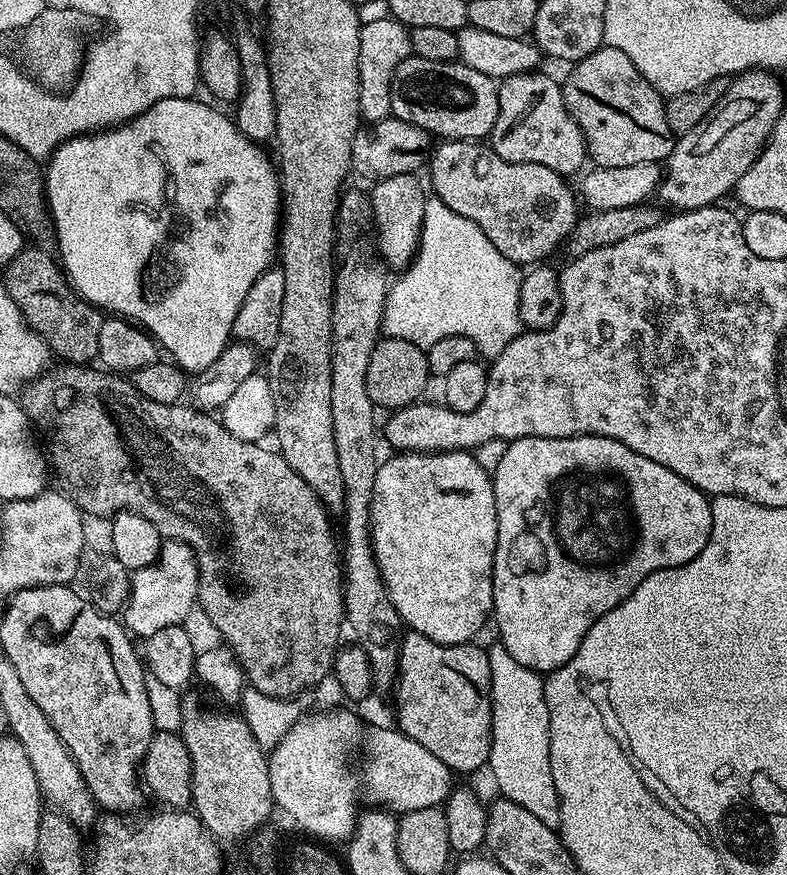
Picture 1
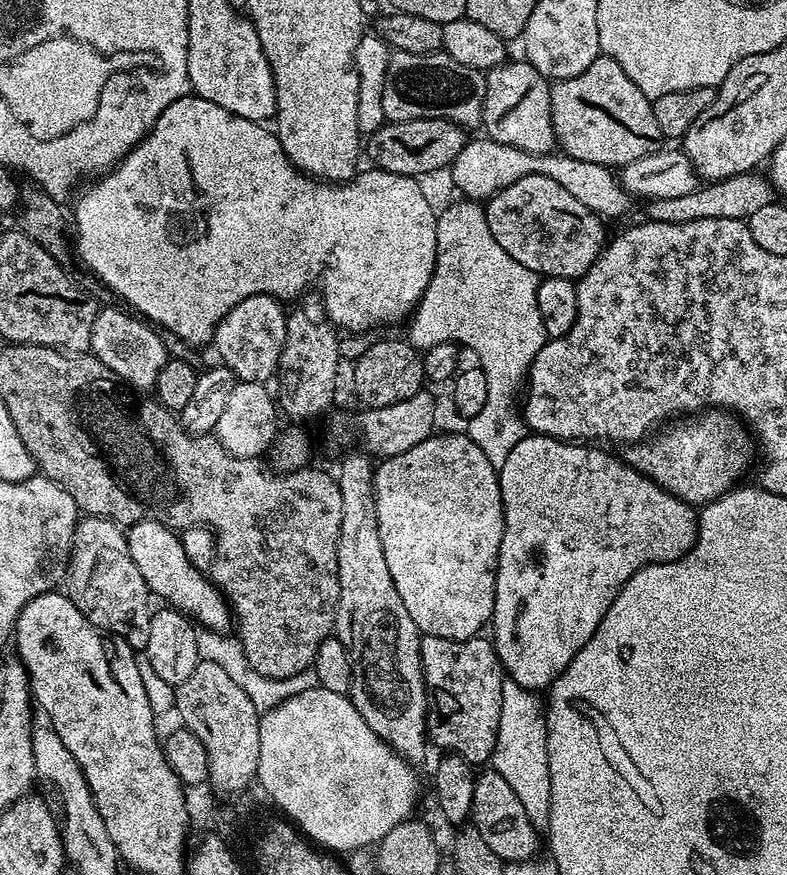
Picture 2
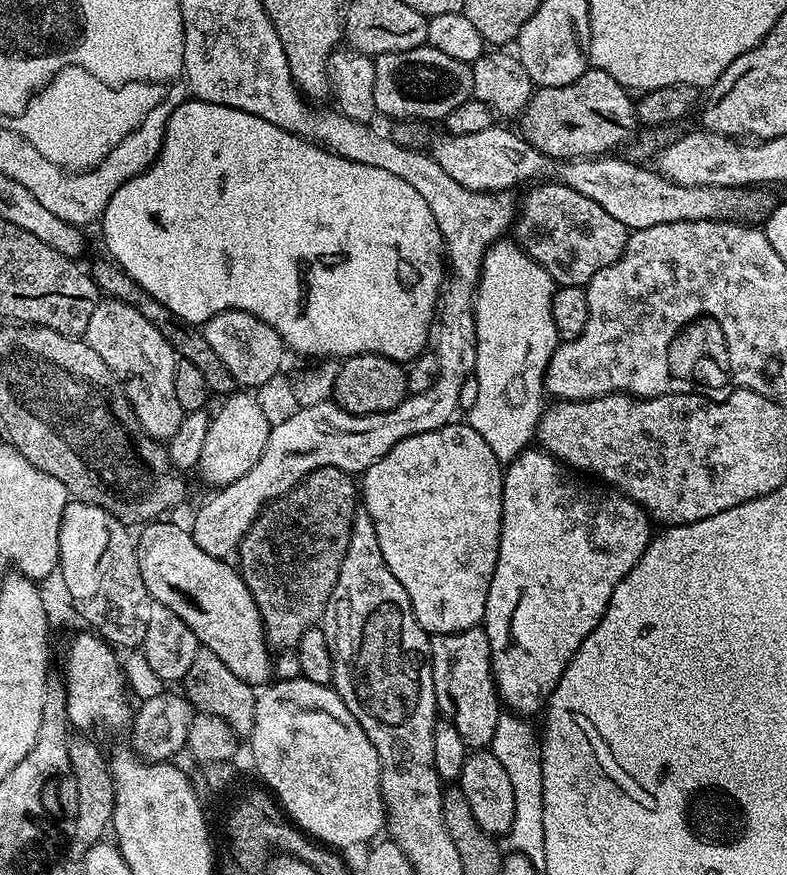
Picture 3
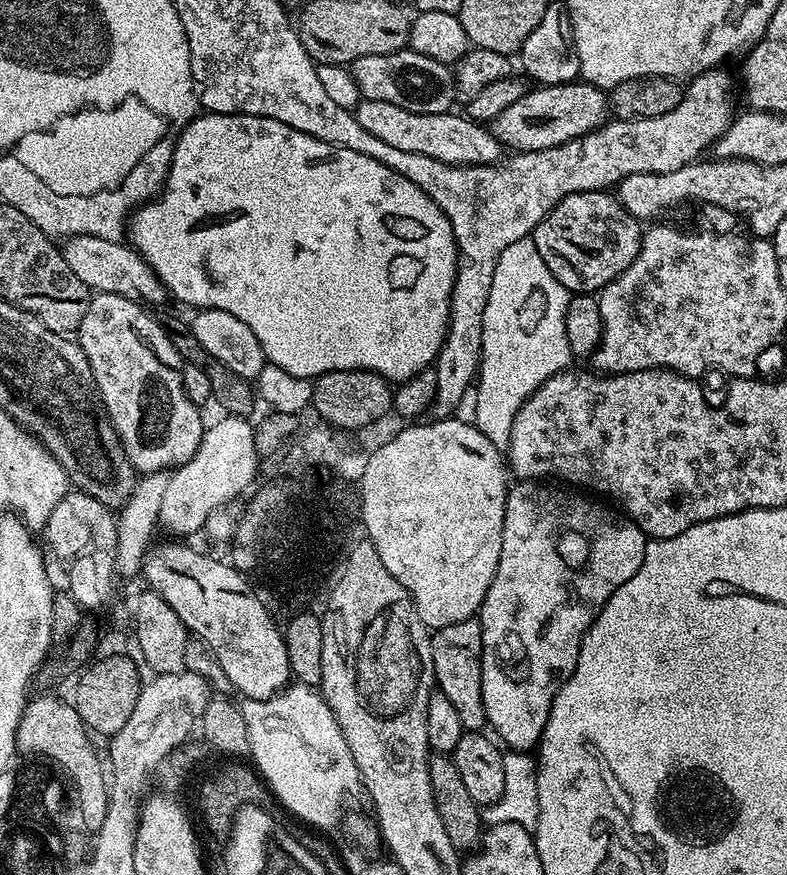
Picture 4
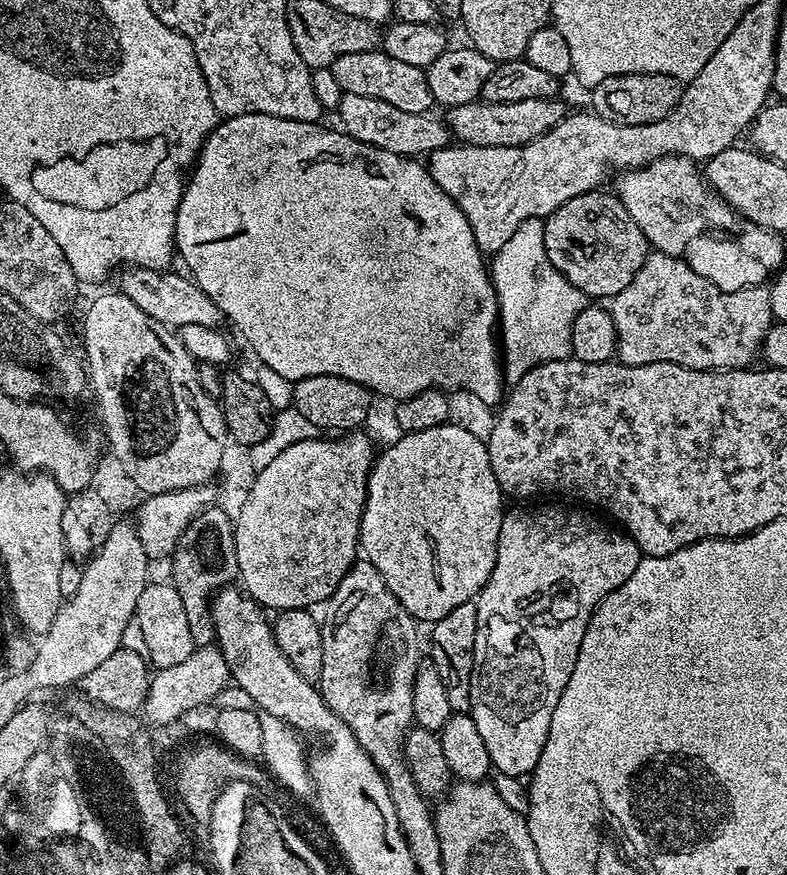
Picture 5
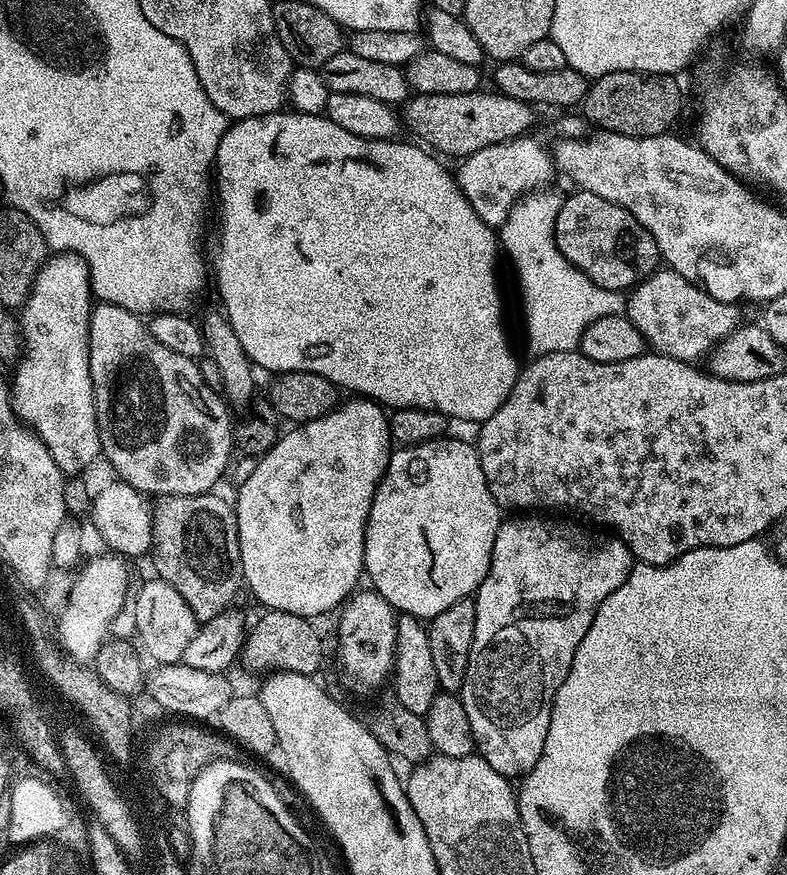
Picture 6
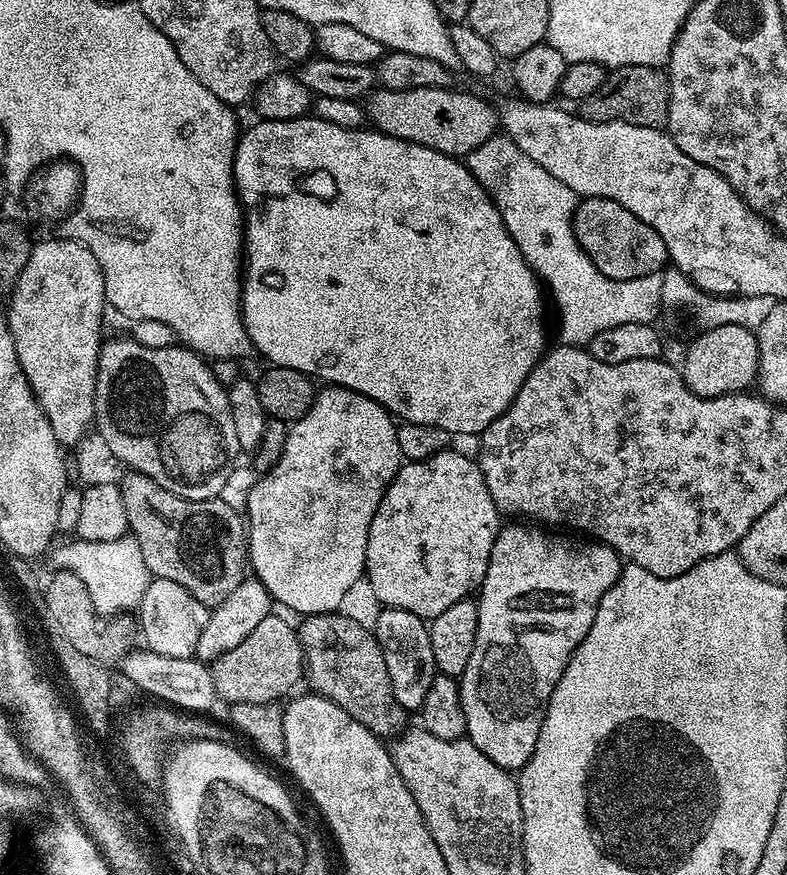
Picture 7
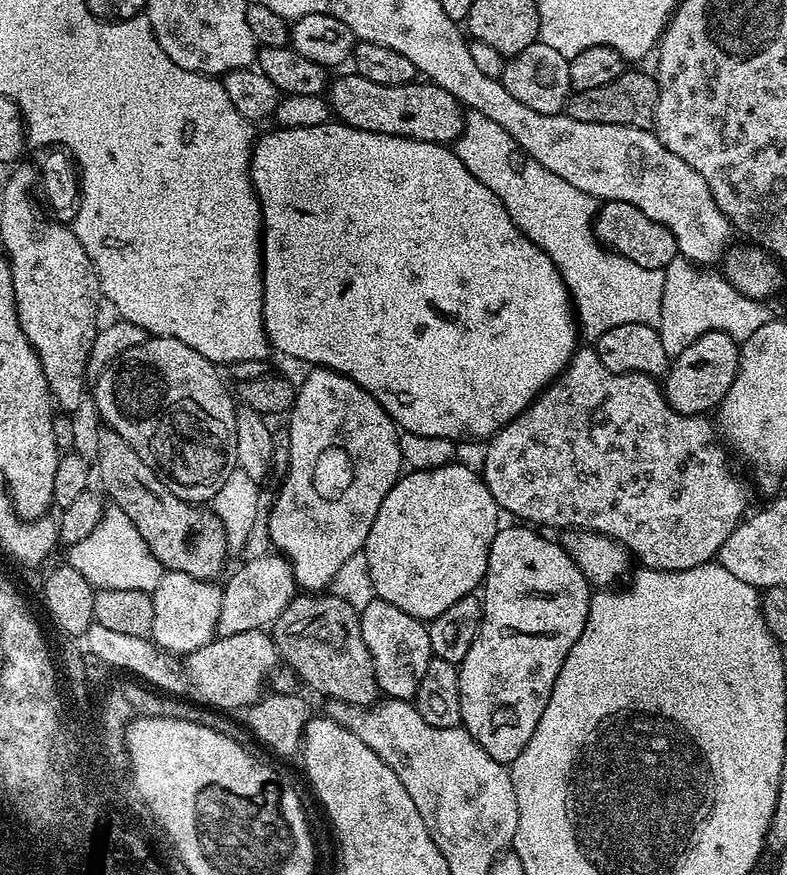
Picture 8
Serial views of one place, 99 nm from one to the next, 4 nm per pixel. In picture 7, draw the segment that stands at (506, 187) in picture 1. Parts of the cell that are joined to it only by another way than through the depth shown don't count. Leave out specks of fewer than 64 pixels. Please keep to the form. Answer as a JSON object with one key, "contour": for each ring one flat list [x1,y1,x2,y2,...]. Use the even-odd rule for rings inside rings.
{"contour":[[583,197,572,216,572,229,590,262,594,262,594,266,598,266,606,278,642,278,646,274,660,272,669,263,666,242,662,242,658,230,654,230,654,226,646,226,642,218,630,214,626,206,610,198]]}

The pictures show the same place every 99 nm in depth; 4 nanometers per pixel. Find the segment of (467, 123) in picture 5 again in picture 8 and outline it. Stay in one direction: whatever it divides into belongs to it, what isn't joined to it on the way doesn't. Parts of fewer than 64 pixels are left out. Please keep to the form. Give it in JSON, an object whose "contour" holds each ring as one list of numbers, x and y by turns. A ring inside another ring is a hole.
{"contour":[[359,74,340,76,331,81,330,105,335,119,351,128,366,130,374,134,390,134,411,140,421,140,431,144,451,145,464,130,465,109,456,101,454,94,446,94,442,86,431,82,413,82,402,86,378,86,378,82,370,82,370,78,362,78]]}

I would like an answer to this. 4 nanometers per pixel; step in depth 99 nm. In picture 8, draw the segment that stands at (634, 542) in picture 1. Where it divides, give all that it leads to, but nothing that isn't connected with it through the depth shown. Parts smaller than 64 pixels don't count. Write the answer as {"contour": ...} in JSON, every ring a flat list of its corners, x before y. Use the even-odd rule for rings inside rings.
{"contour":[[532,526,501,527,488,555,488,569,482,581,484,617,470,646,470,654,458,665,460,673,460,718,476,744,499,764,510,766,526,750,546,702,554,690,558,670,570,646,578,642,590,610,594,591,563,543,547,540,543,531]]}

